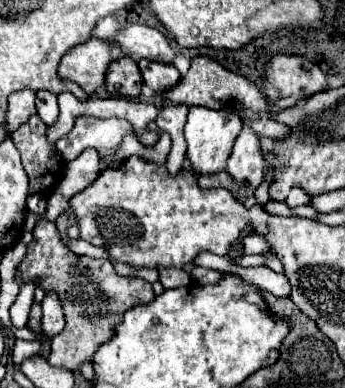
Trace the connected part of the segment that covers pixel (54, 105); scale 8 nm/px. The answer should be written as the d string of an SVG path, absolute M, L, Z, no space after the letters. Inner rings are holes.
M46 90L37 92L36 107L39 117L45 124L55 123L59 115L57 96Z

